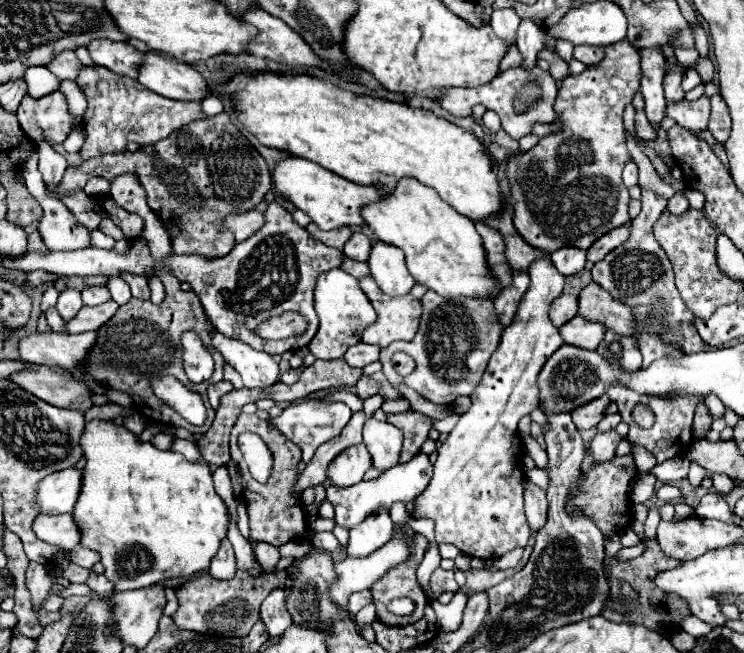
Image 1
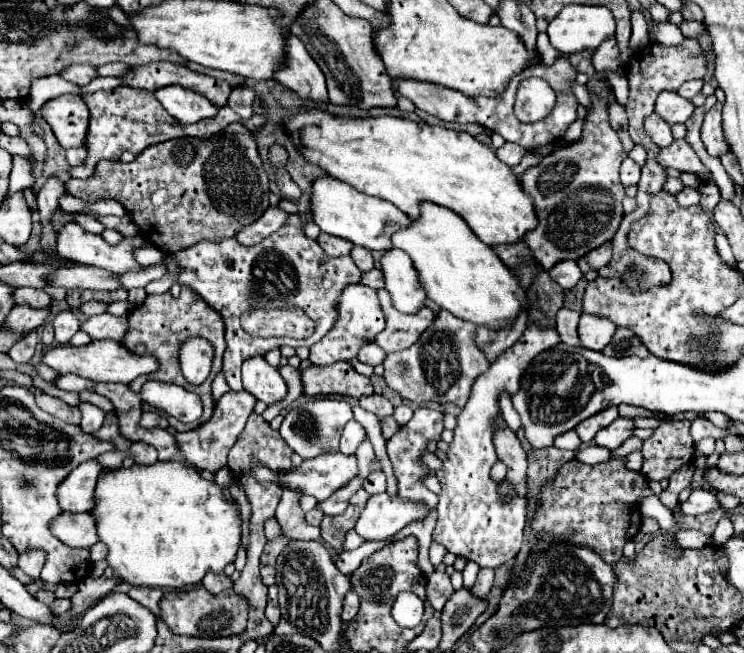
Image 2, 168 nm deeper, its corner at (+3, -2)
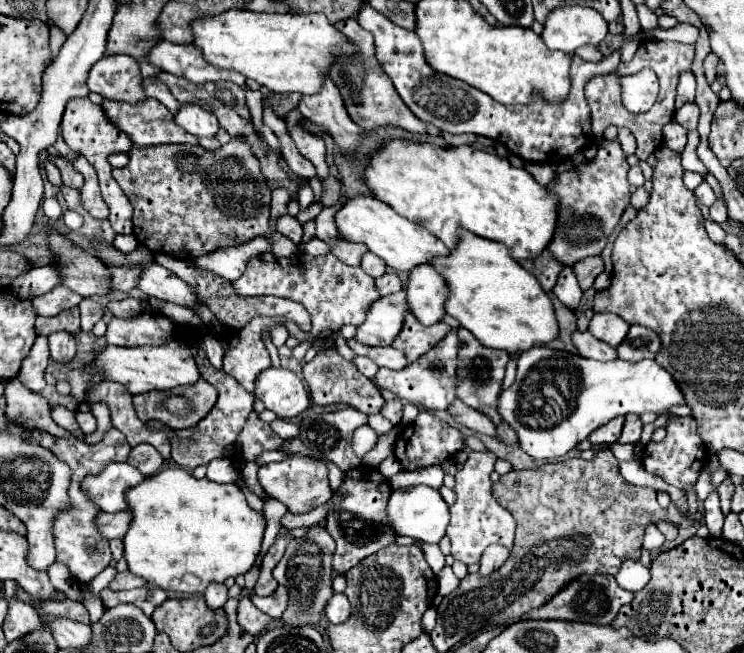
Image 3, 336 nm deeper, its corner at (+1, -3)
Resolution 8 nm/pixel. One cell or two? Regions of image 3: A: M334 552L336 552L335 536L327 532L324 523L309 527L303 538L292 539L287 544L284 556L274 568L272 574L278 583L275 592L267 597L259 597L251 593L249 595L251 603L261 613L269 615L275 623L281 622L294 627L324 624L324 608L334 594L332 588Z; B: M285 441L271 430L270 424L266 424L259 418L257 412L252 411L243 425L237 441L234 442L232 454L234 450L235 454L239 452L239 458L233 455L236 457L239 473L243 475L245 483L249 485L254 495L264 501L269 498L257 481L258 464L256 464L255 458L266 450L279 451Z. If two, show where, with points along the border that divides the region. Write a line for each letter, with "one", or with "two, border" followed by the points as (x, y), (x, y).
A: two, border (278, 585), (281, 584), (288, 594), (287, 607), (282, 614), (281, 621)
B: one

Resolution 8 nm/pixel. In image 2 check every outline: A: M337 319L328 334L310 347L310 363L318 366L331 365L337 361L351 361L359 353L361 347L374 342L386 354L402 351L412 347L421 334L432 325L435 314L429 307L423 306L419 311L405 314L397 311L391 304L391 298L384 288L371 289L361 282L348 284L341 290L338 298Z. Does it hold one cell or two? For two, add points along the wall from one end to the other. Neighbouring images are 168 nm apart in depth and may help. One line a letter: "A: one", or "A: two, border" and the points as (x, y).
A: two, border (376, 290), (376, 297), (384, 317), (384, 326), (375, 336), (374, 341)

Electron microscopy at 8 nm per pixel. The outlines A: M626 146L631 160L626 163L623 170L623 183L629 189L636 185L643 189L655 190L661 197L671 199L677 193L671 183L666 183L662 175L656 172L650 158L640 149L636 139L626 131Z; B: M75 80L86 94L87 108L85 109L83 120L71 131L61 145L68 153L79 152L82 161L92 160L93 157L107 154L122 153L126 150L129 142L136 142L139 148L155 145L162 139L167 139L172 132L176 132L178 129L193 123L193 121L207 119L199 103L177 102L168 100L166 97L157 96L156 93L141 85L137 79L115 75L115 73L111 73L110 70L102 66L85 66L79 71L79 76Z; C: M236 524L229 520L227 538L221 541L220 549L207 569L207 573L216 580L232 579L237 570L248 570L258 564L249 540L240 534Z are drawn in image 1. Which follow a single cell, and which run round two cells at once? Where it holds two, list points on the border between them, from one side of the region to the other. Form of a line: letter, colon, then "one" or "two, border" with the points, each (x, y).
A: two, border (630, 160), (638, 169), (639, 184)
B: two, border (78, 124), (84, 131), (84, 140), (79, 152)
C: two, border (227, 537), (233, 553), (238, 569)

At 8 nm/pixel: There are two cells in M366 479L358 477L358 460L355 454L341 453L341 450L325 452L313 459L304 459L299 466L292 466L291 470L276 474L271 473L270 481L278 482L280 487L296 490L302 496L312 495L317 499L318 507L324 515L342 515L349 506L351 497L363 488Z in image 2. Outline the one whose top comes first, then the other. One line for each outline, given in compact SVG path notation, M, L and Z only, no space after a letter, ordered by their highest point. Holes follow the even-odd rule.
M341 450L325 452L313 459L304 459L299 466L292 466L291 470L276 474L271 473L270 481L278 482L280 487L296 490L302 496L312 495L317 502L331 497L335 491L358 477L358 460L355 454L341 453Z
M363 477L354 478L341 487L341 489L335 491L331 497L318 502L318 507L323 511L322 513L324 513L324 515L342 515L342 512L346 511L346 507L349 506L351 497L353 497L359 489L363 488L363 481L365 480Z

